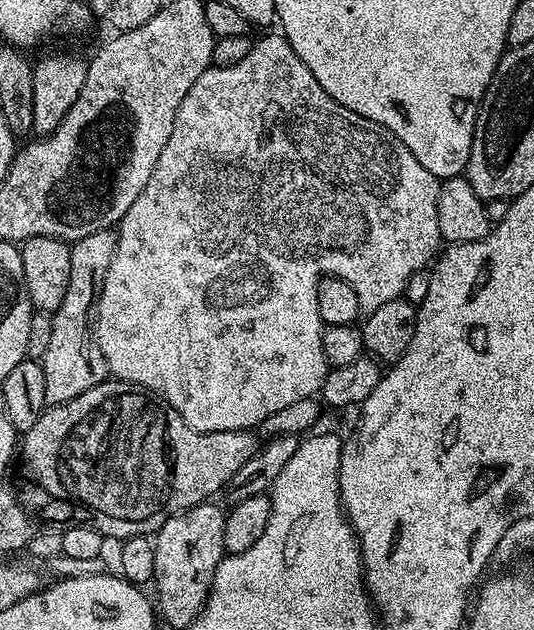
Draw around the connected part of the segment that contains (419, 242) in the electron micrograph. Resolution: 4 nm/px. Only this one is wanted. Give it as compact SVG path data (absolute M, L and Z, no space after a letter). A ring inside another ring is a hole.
M275 32L267 38L262 38L253 43L251 52L244 60L232 67L218 67L211 65L209 70L205 70L192 84L188 96L184 96L184 104L176 112L176 124L172 124L172 136L168 136L168 144L164 144L164 152L160 152L160 160L156 160L156 168L152 170L152 176L148 177L148 184L144 185L144 190L140 192L132 206L124 212L121 221L116 226L116 237L118 243L112 256L112 264L108 264L108 272L104 276L102 291L98 297L98 317L94 319L94 335L98 337L98 347L106 361L106 369L115 379L131 382L140 388L145 388L158 395L169 409L173 410L178 417L185 420L194 430L200 432L224 432L225 430L249 430L256 428L272 412L280 412L280 408L288 408L288 404L296 404L296 400L317 395L322 388L322 382L328 373L328 363L326 361L325 350L322 347L322 334L324 323L318 311L318 283L320 277L335 276L343 279L352 287L356 294L357 303L363 311L369 312L380 308L381 304L386 304L393 298L403 295L406 291L408 280L414 271L423 269L439 253L444 239L440 232L440 220L438 219L438 191L440 180L416 160L401 140L390 130L386 130L380 124L344 108L335 98L328 96L324 88L320 88L320 80L312 76L308 64L296 56L296 52L288 44L288 40L281 33Z

